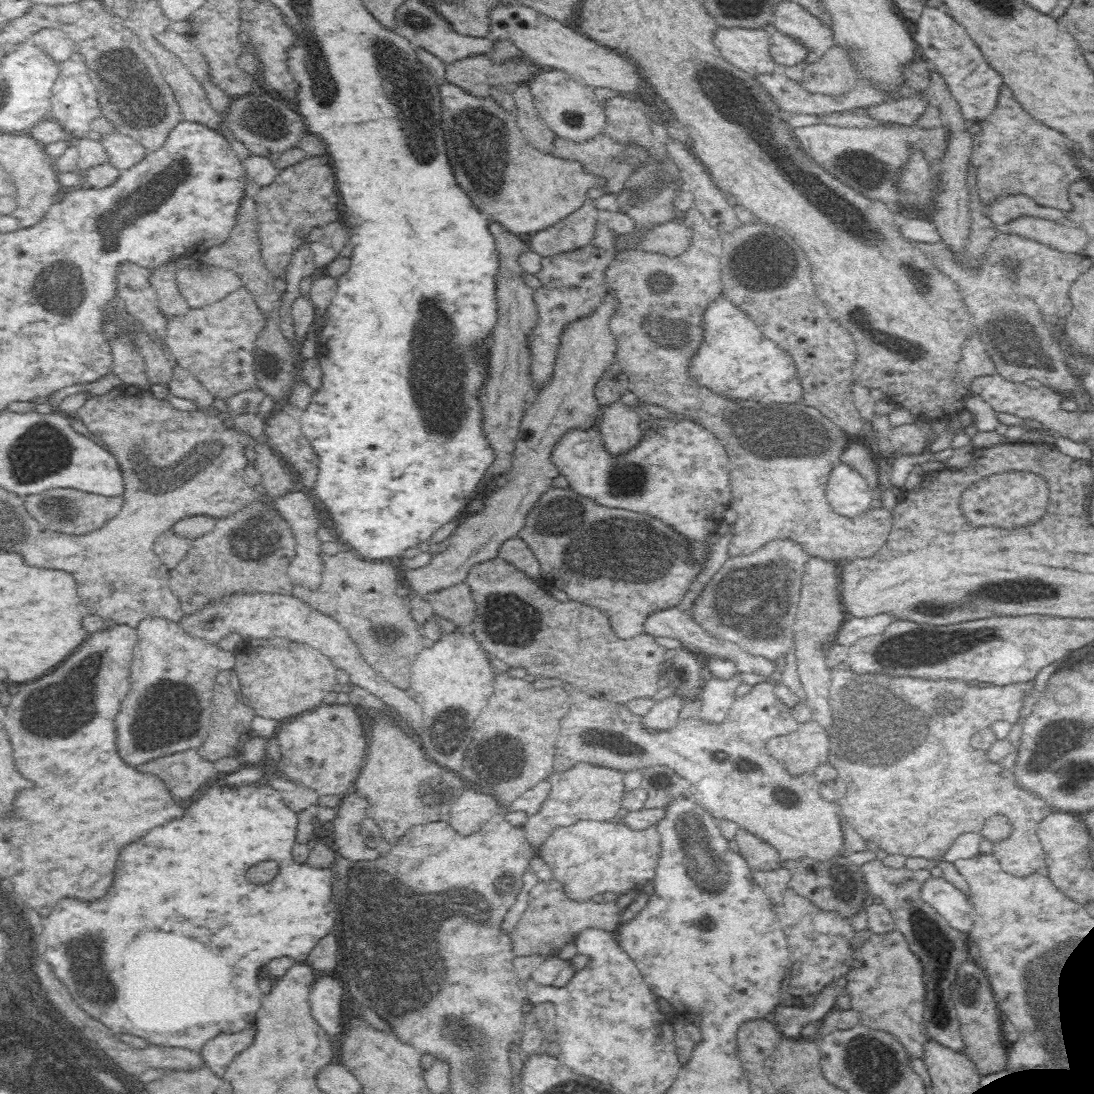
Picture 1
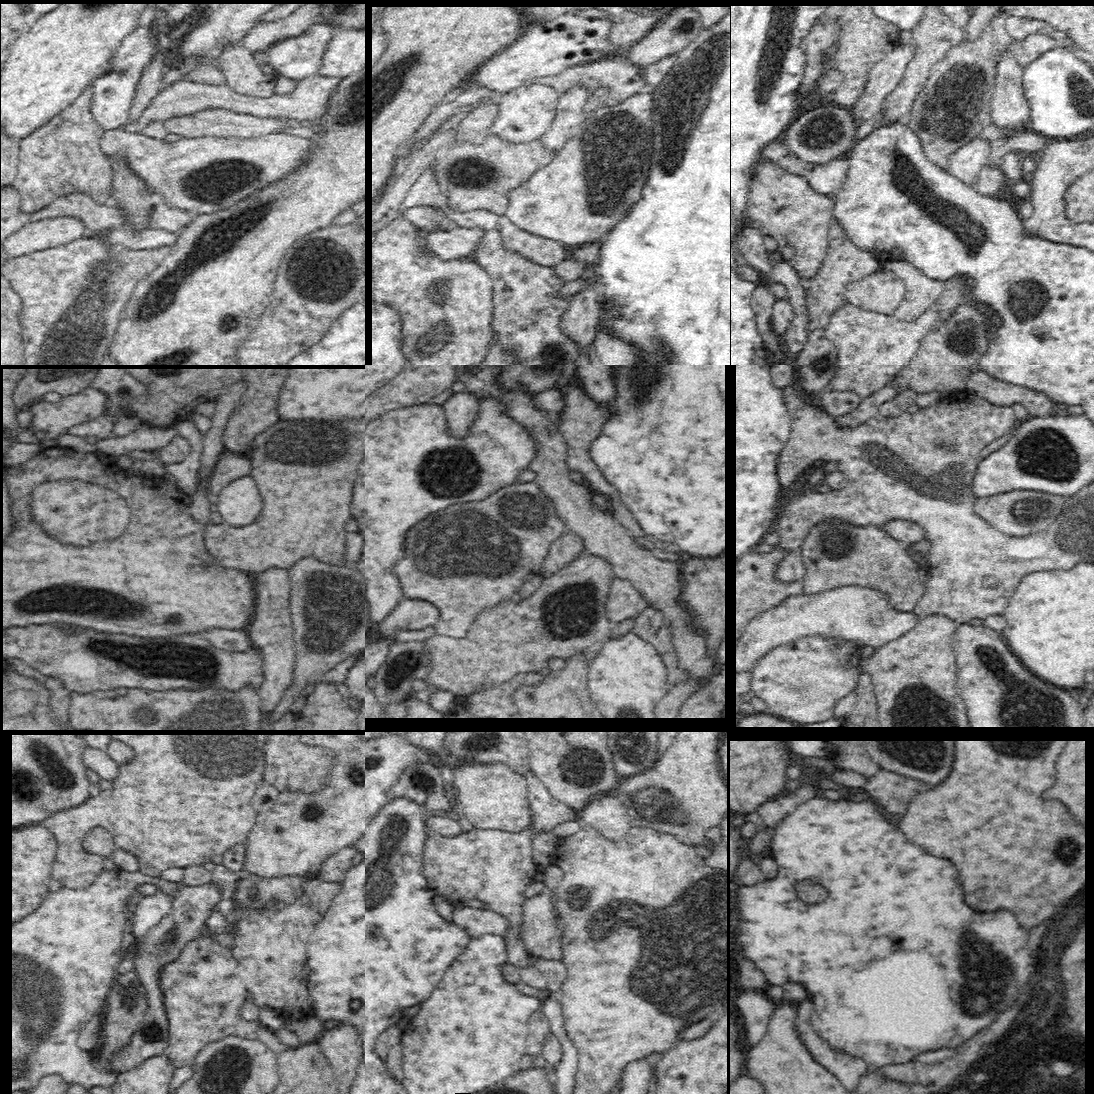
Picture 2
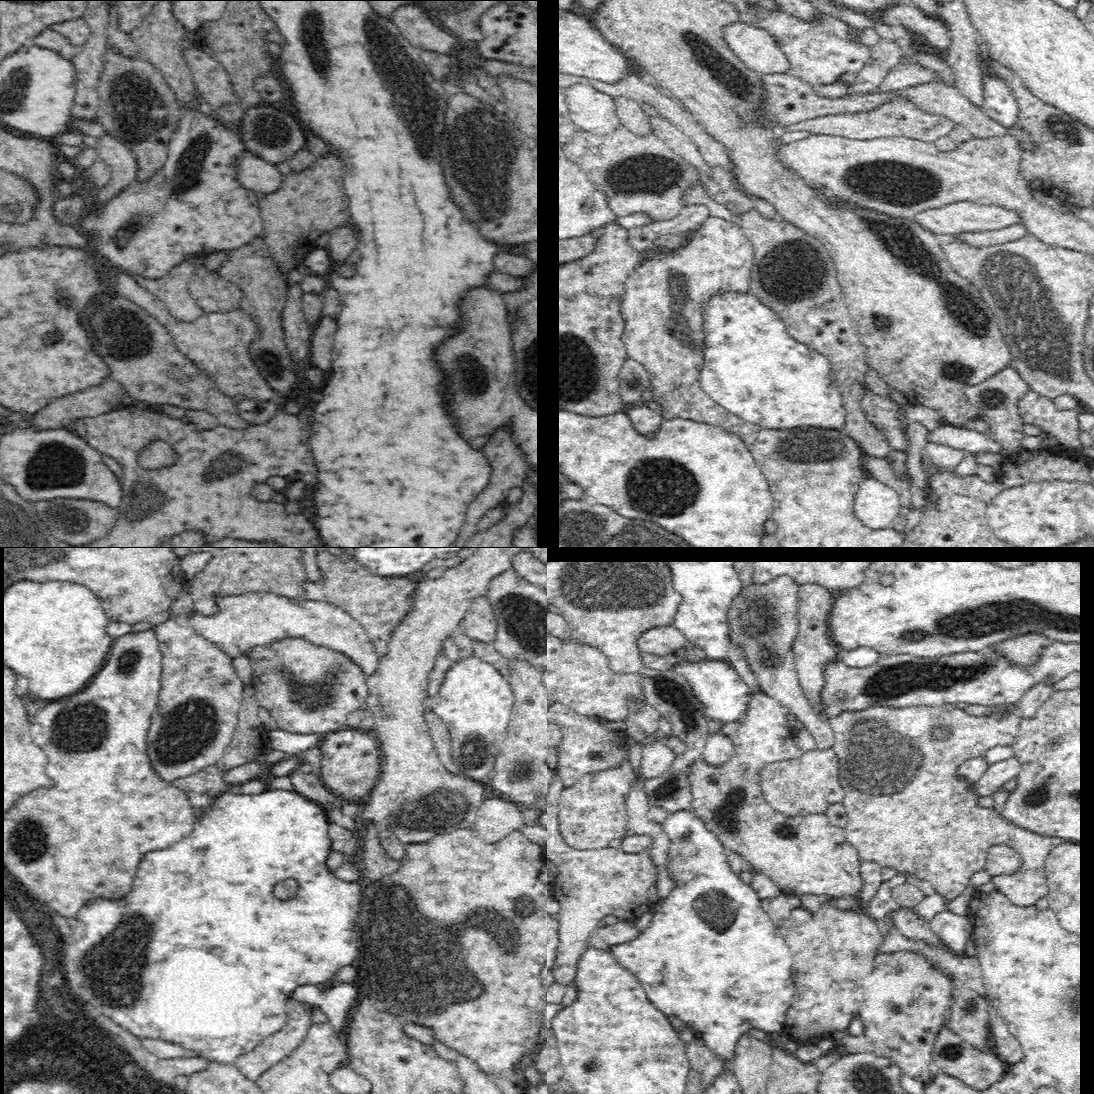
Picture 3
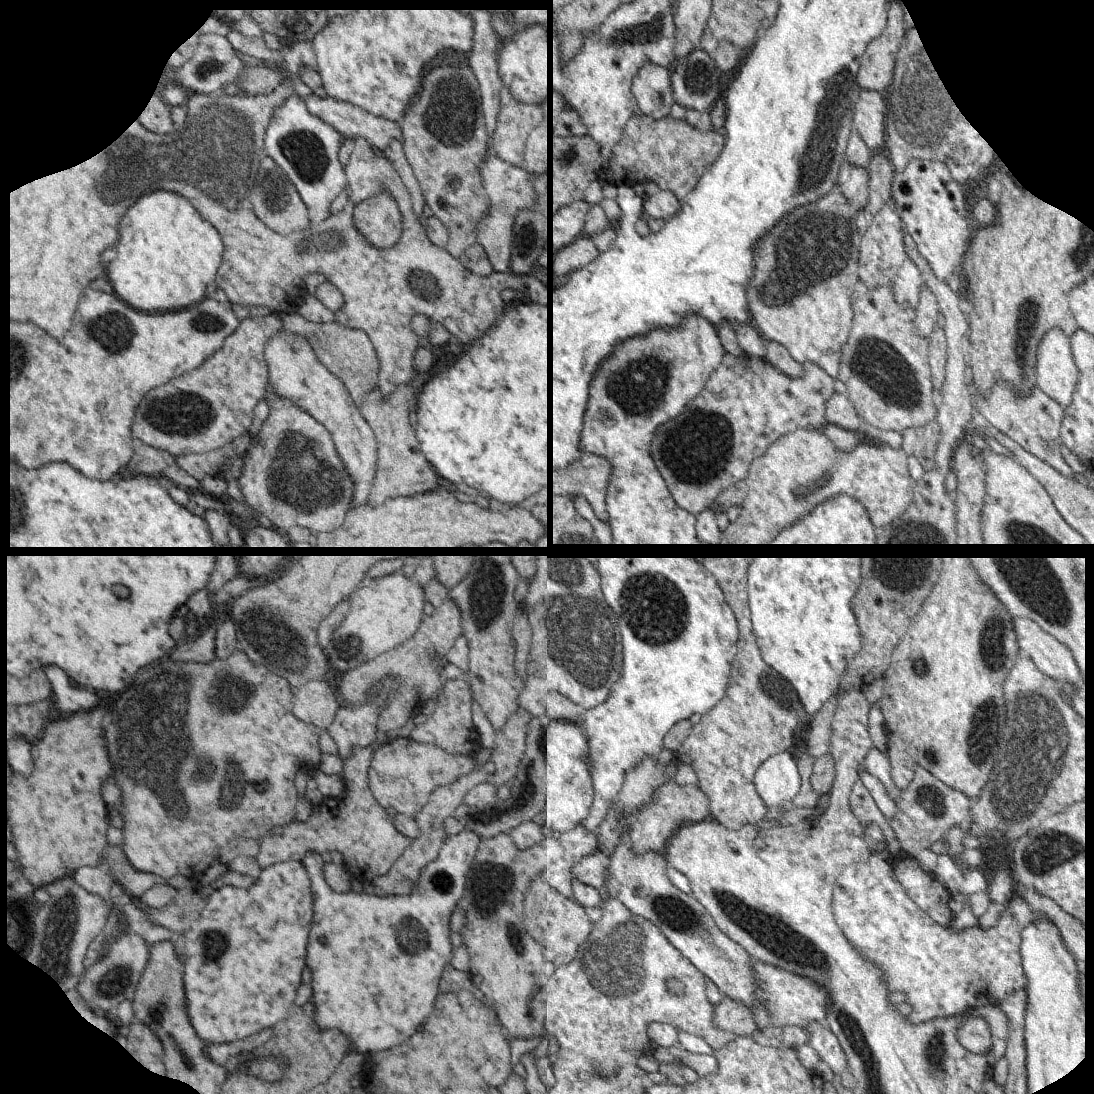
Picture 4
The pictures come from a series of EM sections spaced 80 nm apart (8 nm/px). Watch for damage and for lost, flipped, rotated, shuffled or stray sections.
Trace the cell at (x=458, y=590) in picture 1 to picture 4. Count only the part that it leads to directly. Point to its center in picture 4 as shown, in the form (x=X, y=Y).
(x=450, y=565)

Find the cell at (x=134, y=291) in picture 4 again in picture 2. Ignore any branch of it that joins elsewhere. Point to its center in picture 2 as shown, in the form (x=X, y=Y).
(x=1062, y=623)

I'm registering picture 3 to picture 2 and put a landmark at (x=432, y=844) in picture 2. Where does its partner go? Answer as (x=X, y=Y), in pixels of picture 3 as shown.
(x=644, y=855)

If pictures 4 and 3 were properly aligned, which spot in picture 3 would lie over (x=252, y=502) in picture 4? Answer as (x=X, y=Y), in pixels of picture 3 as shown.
(x=309, y=742)

